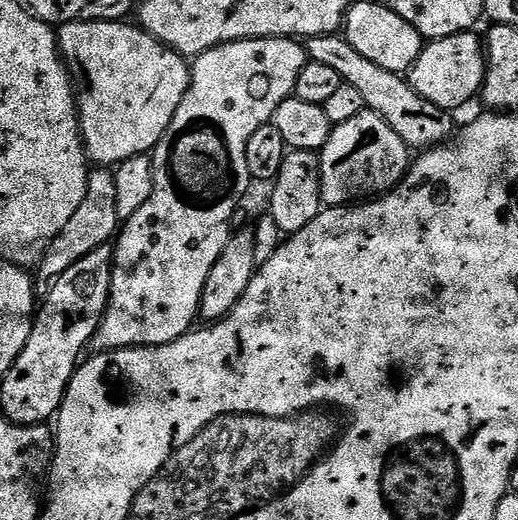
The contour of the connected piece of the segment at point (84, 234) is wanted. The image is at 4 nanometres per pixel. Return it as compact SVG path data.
M106 166L95 167L88 178L88 186L84 190L84 202L80 202L80 210L76 210L76 214L72 214L71 220L65 224L64 230L60 230L58 237L50 243L42 260L36 266L37 283L43 284L43 286L55 284L60 278L60 274L64 274L64 270L68 270L68 266L80 262L80 258L84 258L84 254L92 254L92 250L110 244L115 239L119 228L114 173Z

